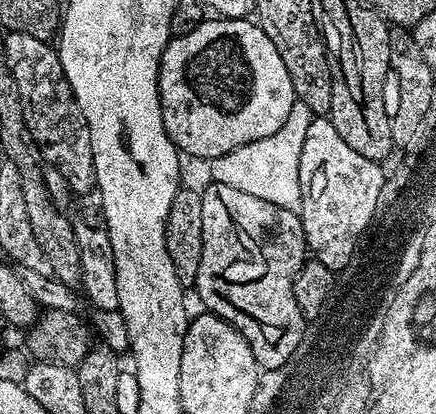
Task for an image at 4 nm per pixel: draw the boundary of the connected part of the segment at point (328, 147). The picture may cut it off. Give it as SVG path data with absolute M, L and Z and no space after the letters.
M313 118L312 124L306 129L302 142L299 144L300 152L300 198L298 200L298 214L300 224L304 227L304 242L307 250L316 254L321 268L333 269L348 259L348 251L352 242L355 245L361 243L364 231L372 223L376 216L376 207L382 202L378 193L381 191L380 172L369 163L368 157L362 157L362 153L350 149L346 141L334 129L331 118Z

